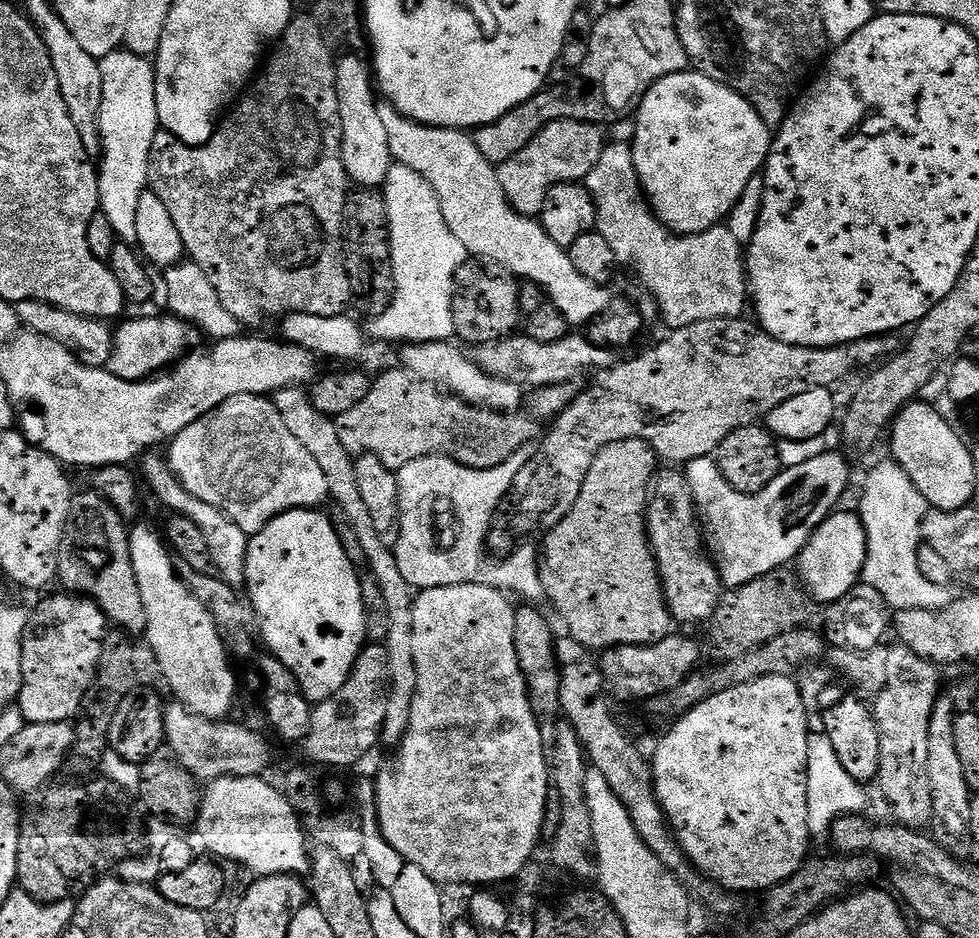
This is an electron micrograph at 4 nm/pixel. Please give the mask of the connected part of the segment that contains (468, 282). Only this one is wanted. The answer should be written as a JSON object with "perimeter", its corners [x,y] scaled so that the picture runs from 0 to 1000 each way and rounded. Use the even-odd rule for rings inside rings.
{"perimeter":[[[482,275],[466,289],[462,310],[464,352],[478,369],[495,367],[524,357],[532,349],[533,332],[530,326],[531,303],[528,295],[511,281],[491,279]]]}

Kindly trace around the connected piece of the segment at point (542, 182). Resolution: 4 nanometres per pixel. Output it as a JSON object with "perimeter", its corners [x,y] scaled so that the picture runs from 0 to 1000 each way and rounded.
{"perimeter":[[[593,128],[562,130],[562,134],[555,136],[540,151],[537,160],[529,160],[521,173],[510,176],[507,179],[509,194],[513,194],[513,203],[521,220],[525,220],[529,228],[547,232],[565,198],[600,193],[603,181],[607,181],[611,168],[615,168],[619,152],[619,146],[613,139],[613,132],[600,132]]]}

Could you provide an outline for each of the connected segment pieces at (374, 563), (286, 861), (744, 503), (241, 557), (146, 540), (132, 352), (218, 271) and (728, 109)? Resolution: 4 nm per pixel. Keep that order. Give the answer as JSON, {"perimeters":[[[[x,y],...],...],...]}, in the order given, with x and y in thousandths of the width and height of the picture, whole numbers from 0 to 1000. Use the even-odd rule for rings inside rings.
{"perimeters":[[[[306,412],[287,415],[281,419],[280,430],[284,441],[288,441],[288,450],[292,450],[292,455],[296,457],[296,463],[300,463],[300,467],[304,467],[304,471],[308,471],[308,475],[313,475],[314,482],[321,487],[321,493],[325,493],[329,506],[333,509],[338,536],[347,542],[349,548],[353,548],[353,557],[362,561],[370,586],[374,586],[375,609],[386,620],[390,634],[394,636],[394,656],[398,659],[398,672],[394,683],[398,732],[390,789],[393,794],[395,792],[400,795],[408,794],[419,774],[421,749],[427,731],[427,714],[423,710],[423,628],[415,620],[415,616],[411,616],[409,597],[404,594],[402,585],[394,582],[394,578],[390,578],[386,564],[382,562],[382,551],[374,541],[369,525],[366,523],[364,491],[360,483],[353,480],[353,475],[349,475],[349,467],[345,467],[342,447],[329,441],[329,437],[321,433],[318,421]]],[[[232,827],[216,833],[207,843],[198,884],[218,914],[243,919],[263,935],[314,933],[318,929],[314,888],[289,843],[272,833],[264,827]]],[[[847,480],[834,488],[829,488],[824,493],[816,494],[815,497],[809,497],[805,499],[798,500],[795,510],[791,510],[787,517],[782,518],[781,522],[776,523],[772,528],[760,528],[756,523],[750,522],[748,518],[740,510],[737,510],[736,502],[733,501],[733,497],[728,487],[718,486],[717,488],[704,490],[700,496],[699,504],[702,510],[703,517],[705,518],[706,529],[710,533],[712,551],[716,558],[717,570],[720,575],[720,583],[722,584],[724,592],[727,594],[728,601],[734,609],[734,614],[736,622],[743,627],[752,627],[757,624],[762,624],[763,622],[769,619],[770,617],[782,613],[791,608],[798,607],[802,604],[807,598],[807,600],[816,592],[822,580],[826,577],[835,562],[847,551],[853,542],[857,538],[855,537],[858,531],[861,529],[867,514],[868,514],[868,497],[865,490],[853,480]]],[[[159,484],[148,485],[145,494],[147,494],[147,507],[151,511],[156,527],[173,542],[171,544],[173,547],[194,552],[194,557],[202,557],[202,565],[206,565],[206,569],[210,569],[210,578],[215,578],[215,586],[218,595],[221,596],[221,610],[225,617],[230,618],[239,628],[248,628],[250,626],[251,591],[255,575],[253,570],[230,546],[194,528],[186,518],[184,511],[180,509],[176,496],[166,485],[163,485],[164,487],[155,485]]],[[[143,559],[134,564],[131,577],[137,612],[141,616],[141,633],[145,633],[145,646],[149,646],[149,681],[159,698],[159,708],[169,727],[180,741],[177,743],[216,768],[236,764],[237,749],[241,746],[241,721],[233,709],[235,696],[229,690],[215,650],[202,642],[199,633],[185,618],[164,568],[162,571],[157,564]]],[[[147,337],[144,341],[128,340],[122,351],[117,351],[114,360],[114,376],[109,386],[109,393],[126,405],[149,405],[158,401],[180,387],[193,373],[205,366],[206,358],[196,346],[183,338]],[[204,362],[204,364],[203,364]]],[[[315,15],[315,17],[299,16],[297,23],[294,26],[294,31],[291,32],[288,42],[285,44],[284,50],[286,52],[278,61],[276,61],[277,59],[273,61],[272,71],[269,74],[269,77],[271,76],[270,82],[268,82],[268,77],[265,84],[260,86],[260,90],[263,88],[261,95],[259,95],[259,90],[256,97],[224,129],[220,143],[209,154],[194,156],[188,154],[182,147],[178,147],[172,141],[164,139],[160,141],[157,147],[155,172],[151,178],[153,203],[157,207],[161,207],[161,211],[165,211],[165,215],[170,219],[170,224],[174,224],[174,232],[178,232],[178,241],[182,241],[182,249],[186,249],[191,276],[195,280],[201,281],[206,288],[206,292],[210,292],[215,296],[215,305],[219,305],[219,310],[222,311],[227,326],[231,326],[231,330],[235,330],[237,338],[246,348],[253,349],[254,345],[257,349],[254,351],[257,352],[265,351],[261,349],[269,341],[276,340],[277,337],[289,339],[296,333],[325,335],[329,339],[349,337],[356,332],[355,324],[358,328],[361,323],[358,296],[351,283],[351,231],[358,208],[358,193],[355,182],[351,180],[349,160],[347,159],[349,126],[345,117],[344,61],[339,52],[335,50],[322,16],[319,15]]],[[[700,75],[693,79],[684,79],[680,83],[673,85],[672,88],[667,90],[661,98],[657,99],[656,106],[653,108],[648,120],[649,128],[650,146],[645,146],[644,152],[646,155],[646,163],[648,164],[648,177],[652,181],[654,198],[658,201],[658,208],[662,216],[666,219],[666,225],[670,227],[670,231],[681,243],[685,243],[687,247],[694,247],[696,252],[720,247],[726,243],[739,240],[743,236],[740,233],[751,224],[752,216],[759,211],[760,204],[767,198],[768,191],[771,188],[773,191],[774,184],[784,174],[784,161],[789,159],[791,148],[790,142],[782,134],[782,130],[778,130],[774,117],[765,107],[758,104],[758,100],[746,96],[741,90],[729,87],[729,83],[719,81],[716,77],[710,75]]]]}

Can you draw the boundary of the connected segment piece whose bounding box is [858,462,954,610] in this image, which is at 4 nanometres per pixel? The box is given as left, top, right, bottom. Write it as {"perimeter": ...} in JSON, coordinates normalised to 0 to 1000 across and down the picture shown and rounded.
{"perimeter":[[[914,493],[899,495],[887,507],[878,529],[876,549],[884,563],[885,586],[882,622],[893,625],[911,650],[956,650],[972,643],[968,627],[954,625],[938,608],[938,586],[944,569],[944,553],[950,544],[946,531],[930,514],[925,501]]]}

